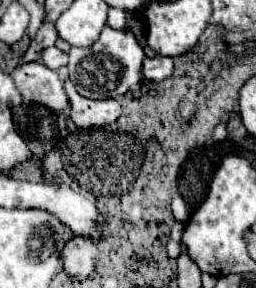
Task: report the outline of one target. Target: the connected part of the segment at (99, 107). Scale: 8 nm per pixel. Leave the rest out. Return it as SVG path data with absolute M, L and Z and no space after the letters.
M70 80L64 83L65 92L71 102L71 120L81 128L107 126L121 116L121 104L117 100L89 100L75 92Z

